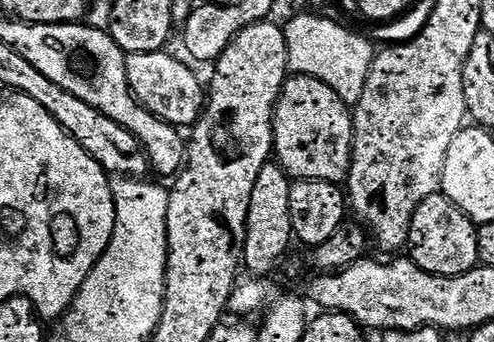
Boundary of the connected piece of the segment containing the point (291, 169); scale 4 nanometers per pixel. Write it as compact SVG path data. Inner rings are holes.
M307 74L287 77L274 109L274 152L278 165L294 180L315 178L318 182L342 184L349 179L354 151L354 116L351 107L328 84Z

